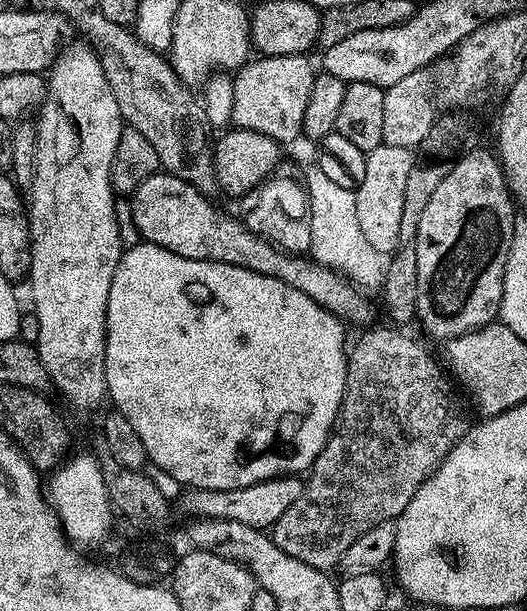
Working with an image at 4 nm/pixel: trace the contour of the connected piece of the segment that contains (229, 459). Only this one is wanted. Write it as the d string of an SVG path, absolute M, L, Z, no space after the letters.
M139 241L138 245L123 249L120 264L116 264L116 272L112 276L112 288L108 288L108 312L106 313L106 359L104 368L106 369L106 389L109 401L114 401L113 409L126 417L128 424L136 428L136 436L146 449L146 457L151 463L154 462L170 478L175 478L178 482L183 482L184 487L196 490L230 490L244 489L249 486L260 484L261 481L268 481L271 478L281 478L285 475L301 475L309 471L313 466L316 456L324 448L324 444L330 438L330 432L334 429L334 423L338 420L338 413L342 407L342 397L346 387L346 360L348 357L348 341L346 334L342 331L343 323L337 314L332 314L320 304L316 304L304 292L292 288L287 282L282 282L272 276L264 276L255 270L240 268L236 264L227 262L213 262L212 260L192 260L188 256L176 256L176 252L168 252L168 248L160 248L151 242Z

